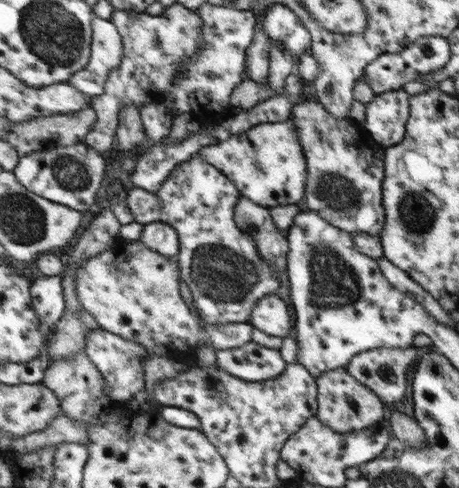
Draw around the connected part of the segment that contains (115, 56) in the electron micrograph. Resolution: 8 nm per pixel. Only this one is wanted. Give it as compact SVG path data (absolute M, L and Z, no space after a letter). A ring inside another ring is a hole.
M96 16L92 21L91 61L87 68L73 74L69 83L90 97L102 96L109 74L124 60L124 43L118 27L111 20Z

